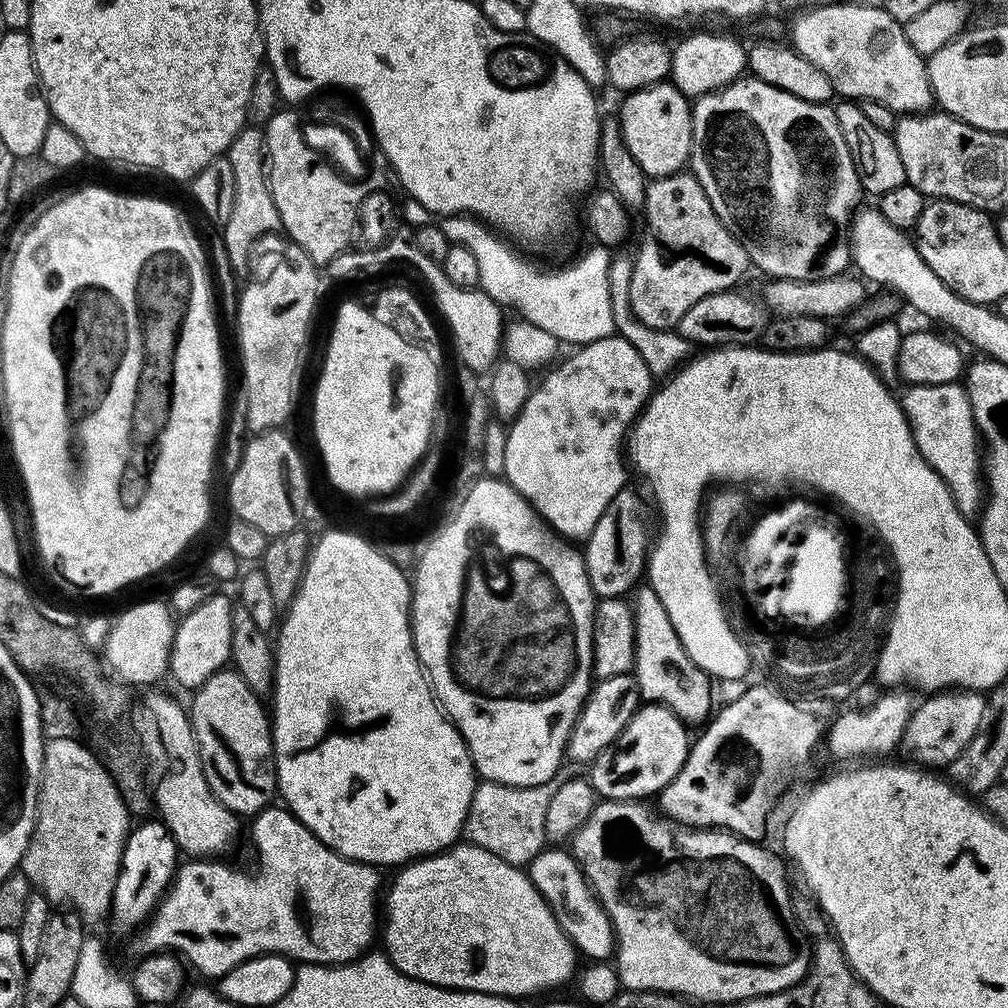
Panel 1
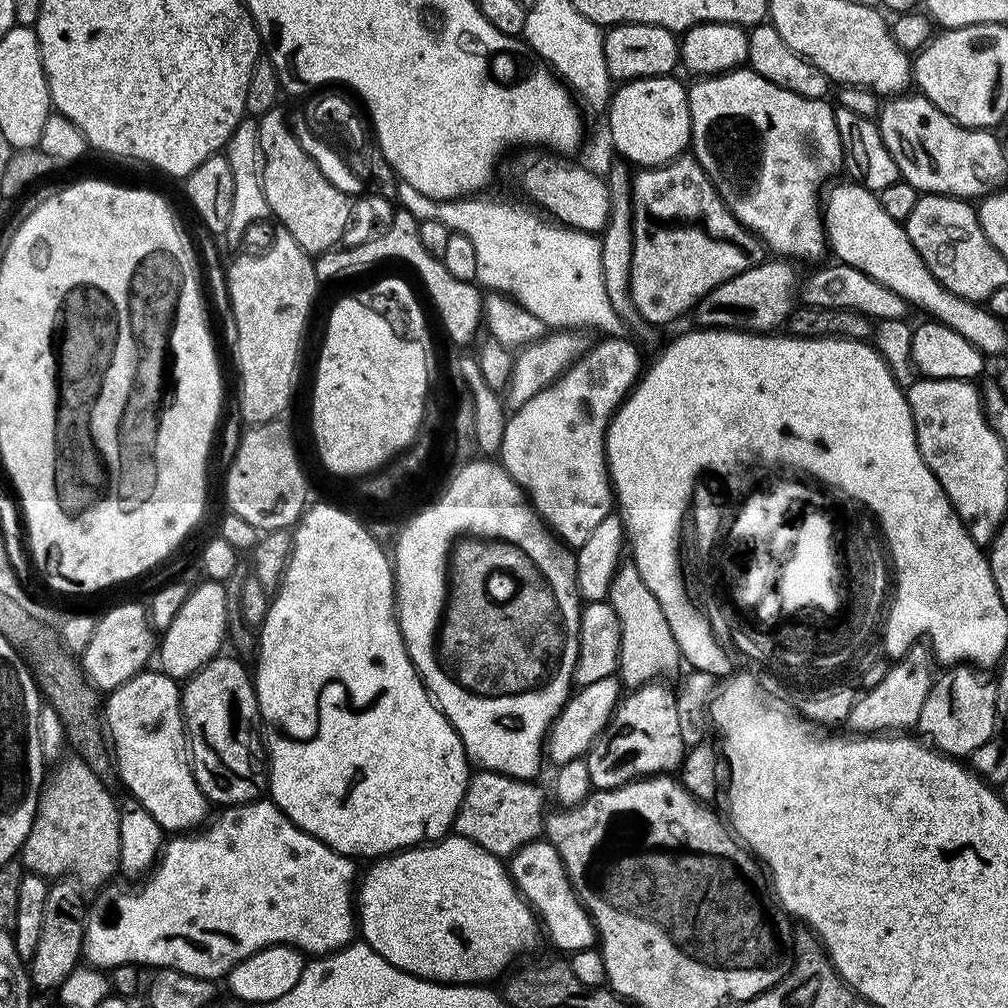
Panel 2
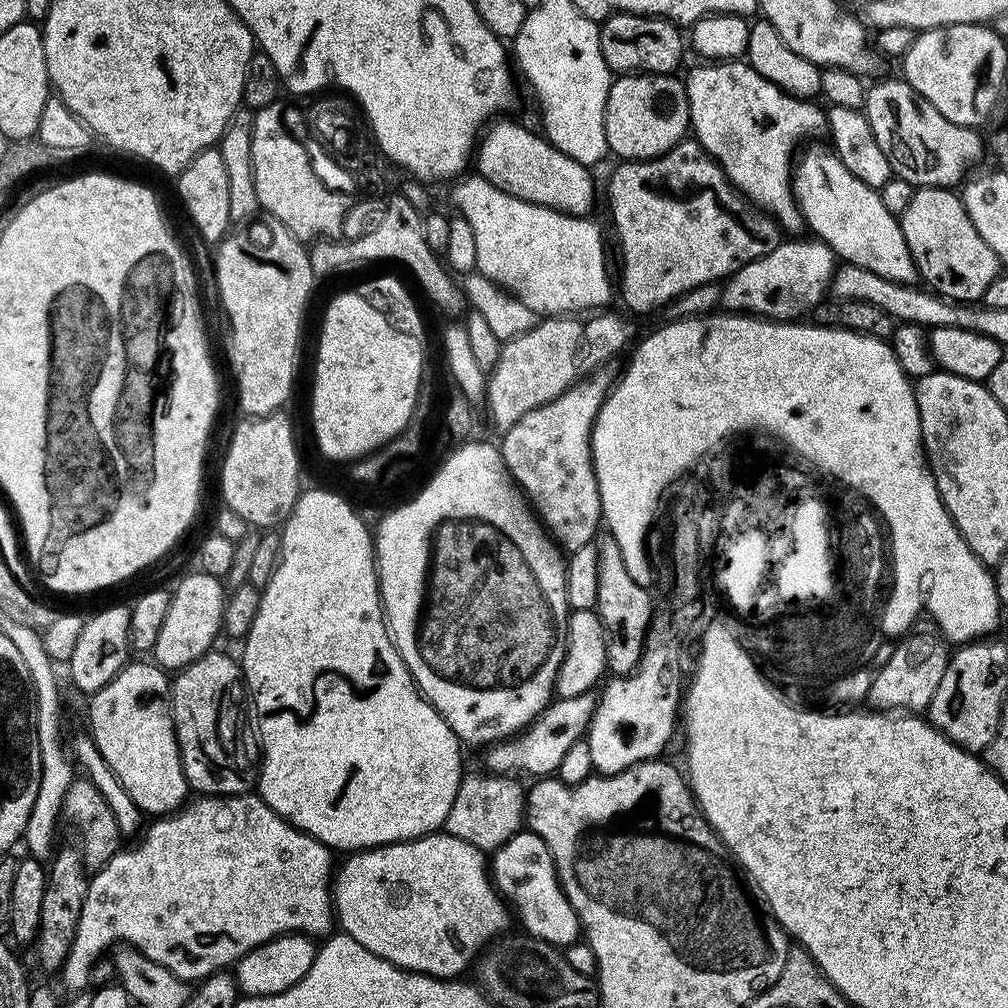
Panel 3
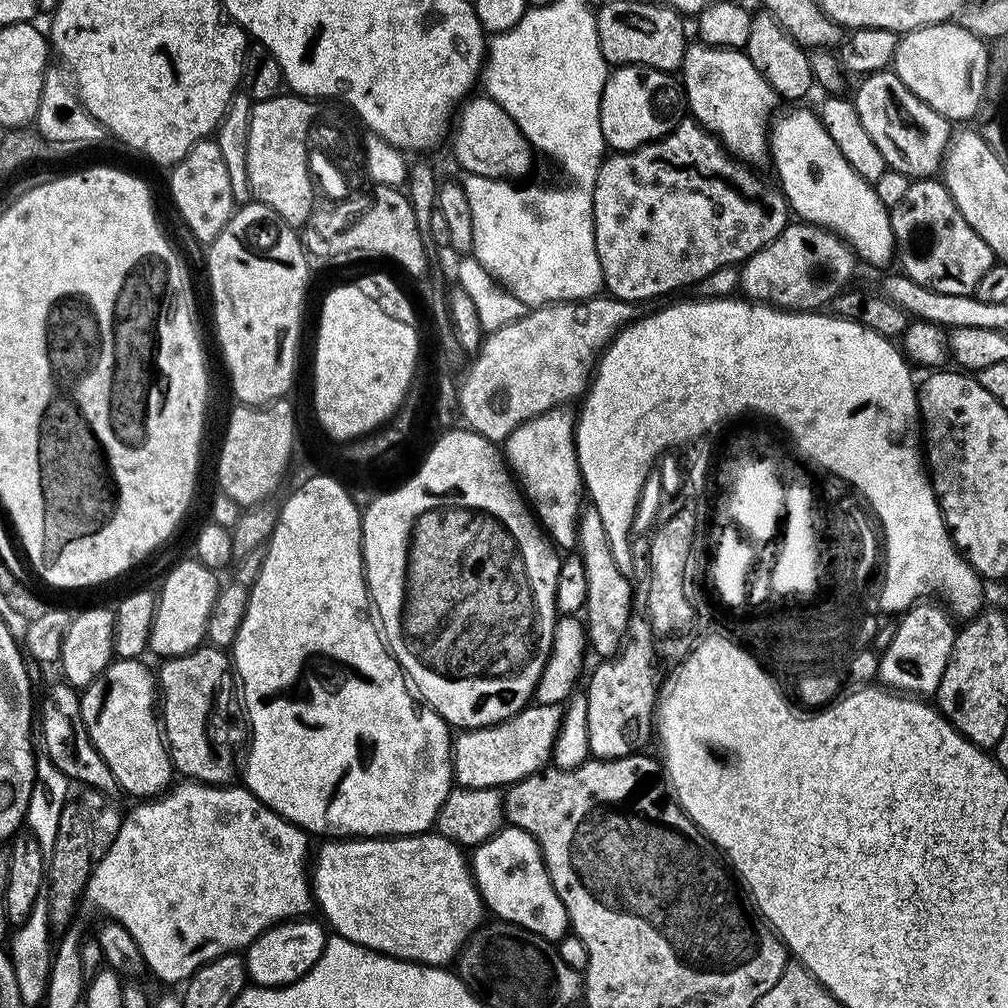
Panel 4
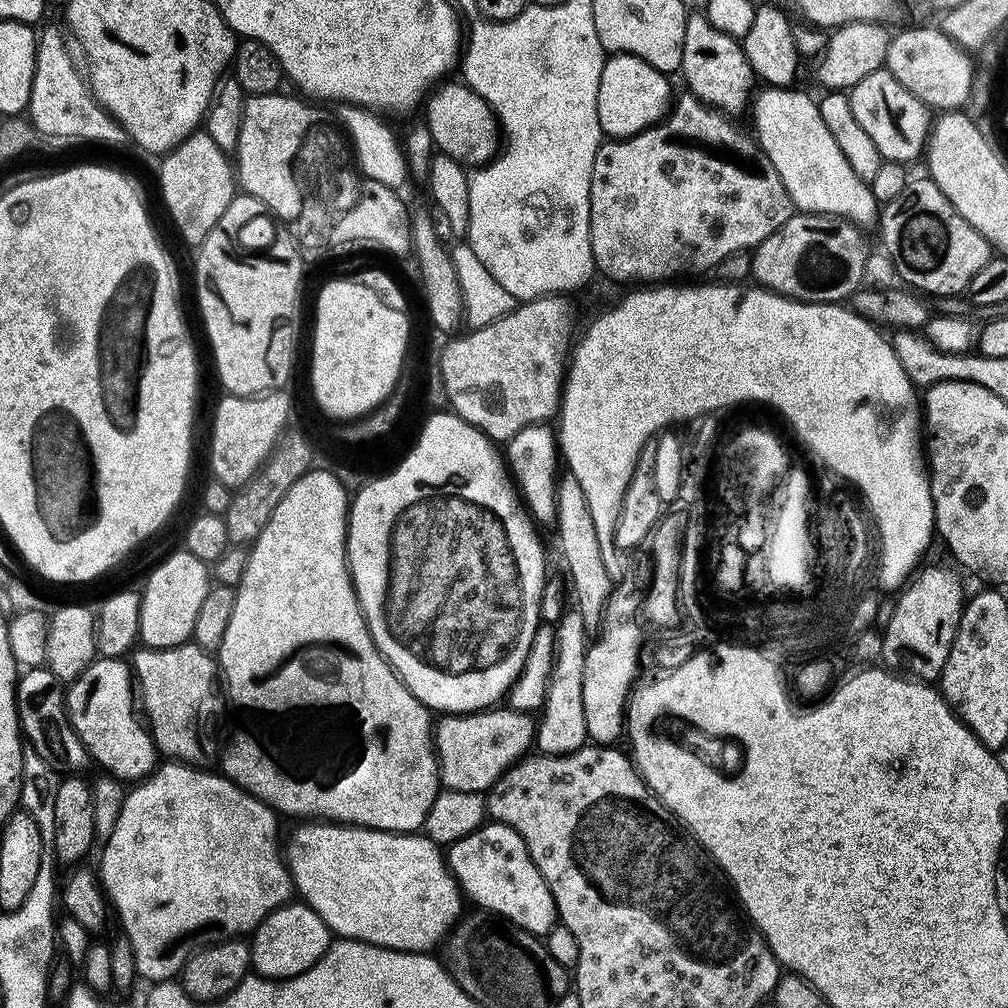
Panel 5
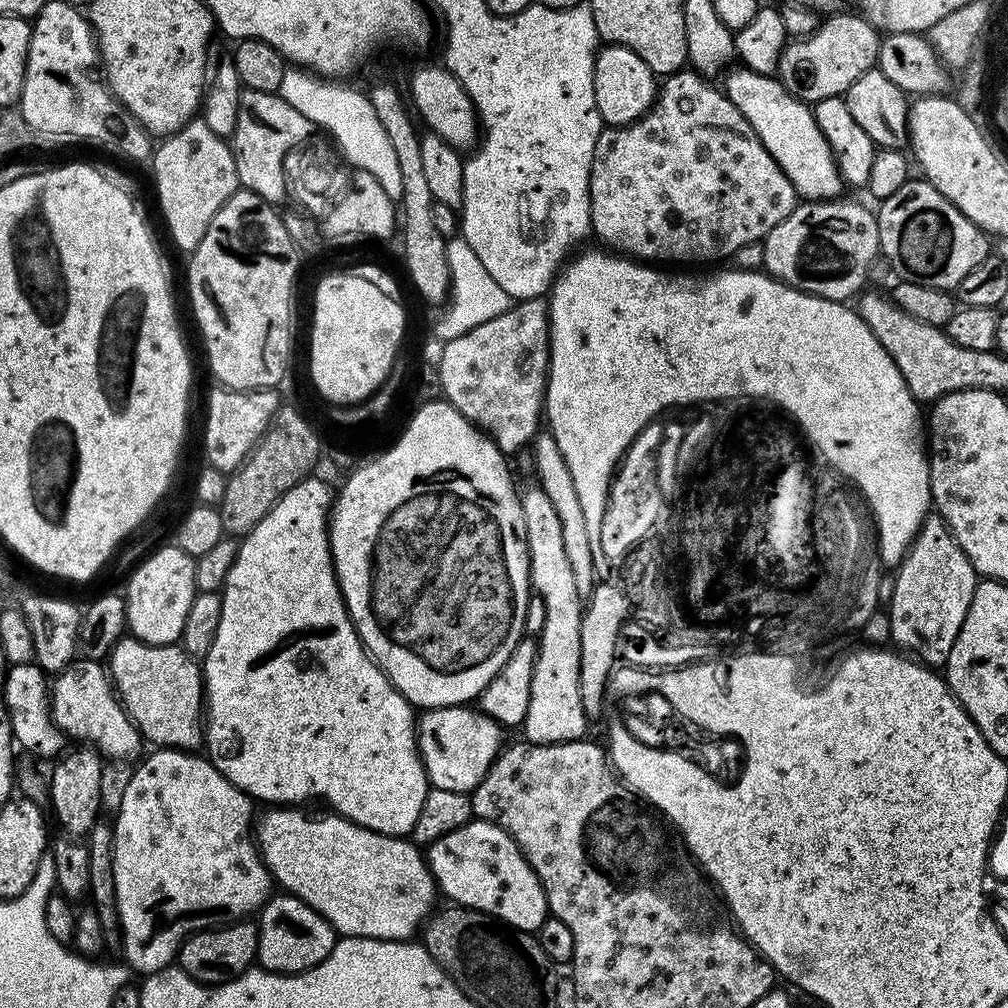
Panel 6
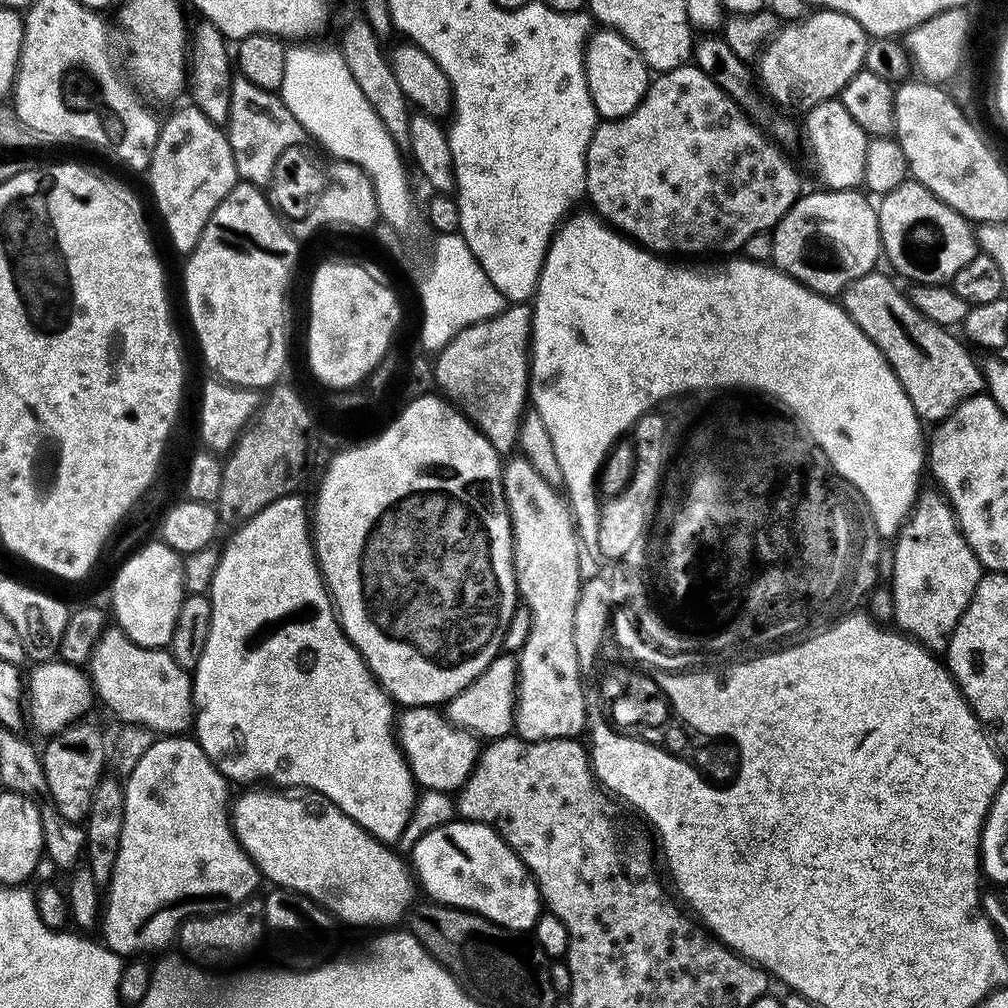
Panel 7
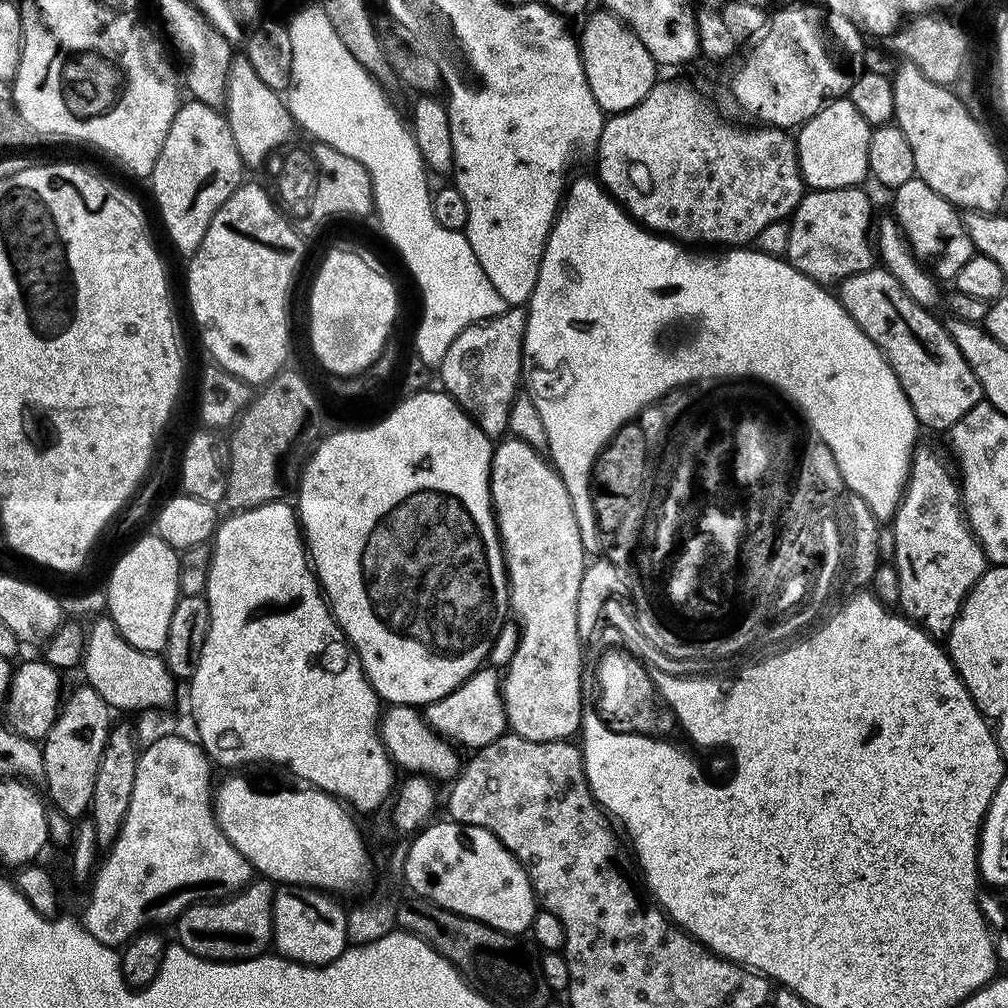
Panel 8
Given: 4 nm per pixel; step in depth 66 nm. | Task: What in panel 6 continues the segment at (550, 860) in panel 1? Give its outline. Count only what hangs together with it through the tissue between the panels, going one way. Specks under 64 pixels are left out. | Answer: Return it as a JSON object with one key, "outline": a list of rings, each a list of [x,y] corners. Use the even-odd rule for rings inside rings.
{"outline":[[[472,818],[458,829],[437,838],[436,841],[427,845],[426,859],[428,869],[432,871],[432,877],[436,880],[437,889],[443,895],[445,892],[452,899],[449,901],[453,905],[485,912],[496,917],[503,924],[518,929],[519,932],[533,934],[539,933],[541,926],[550,915],[544,887],[540,885],[540,880],[534,874],[530,862],[526,862],[522,850],[514,842],[514,838],[510,838],[510,834],[506,834],[506,830],[502,830],[490,822]]]}

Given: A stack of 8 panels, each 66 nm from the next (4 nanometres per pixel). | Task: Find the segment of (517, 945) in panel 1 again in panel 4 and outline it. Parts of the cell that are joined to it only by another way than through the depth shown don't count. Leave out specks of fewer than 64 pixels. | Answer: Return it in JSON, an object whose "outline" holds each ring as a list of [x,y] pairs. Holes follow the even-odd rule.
{"outline":[[[429,830],[415,836],[386,836],[383,838],[328,838],[323,841],[320,849],[315,849],[314,859],[310,864],[310,883],[312,895],[317,909],[324,911],[327,927],[333,933],[342,938],[350,938],[350,942],[358,942],[358,946],[366,946],[375,952],[381,952],[387,956],[393,956],[399,960],[412,960],[416,964],[435,964],[448,966],[455,961],[460,954],[460,948],[467,942],[469,936],[480,927],[486,916],[484,900],[476,888],[472,877],[469,857],[465,849],[454,841]]]}

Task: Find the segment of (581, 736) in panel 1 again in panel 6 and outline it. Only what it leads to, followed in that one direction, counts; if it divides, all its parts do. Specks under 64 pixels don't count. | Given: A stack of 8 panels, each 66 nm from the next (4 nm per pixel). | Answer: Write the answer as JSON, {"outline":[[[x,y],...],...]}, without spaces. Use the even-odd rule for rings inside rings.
{"outline":[[[472,706],[421,711],[416,721],[416,750],[424,763],[429,785],[438,790],[471,794],[505,747],[504,732],[497,720]]]}

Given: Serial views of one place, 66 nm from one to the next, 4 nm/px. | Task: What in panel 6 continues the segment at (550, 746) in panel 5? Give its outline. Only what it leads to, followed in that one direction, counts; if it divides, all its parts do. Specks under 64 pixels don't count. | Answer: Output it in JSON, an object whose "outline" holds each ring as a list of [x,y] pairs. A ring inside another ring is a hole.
{"outline":[[[532,486],[528,493],[526,491],[523,493],[521,504],[528,535],[532,592],[543,599],[546,606],[545,628],[538,635],[536,664],[532,668],[530,682],[530,702],[522,725],[525,736],[523,739],[528,744],[564,744],[568,740],[581,739],[585,735],[584,727],[590,724],[589,717],[584,715],[578,682],[582,658],[580,627],[584,608],[582,598],[578,594],[578,586],[574,586],[574,570],[570,570],[570,558],[566,558],[566,546],[562,542],[562,522],[558,522],[558,514],[554,514],[554,506],[550,506],[550,498],[546,498],[546,494],[540,487]]]}

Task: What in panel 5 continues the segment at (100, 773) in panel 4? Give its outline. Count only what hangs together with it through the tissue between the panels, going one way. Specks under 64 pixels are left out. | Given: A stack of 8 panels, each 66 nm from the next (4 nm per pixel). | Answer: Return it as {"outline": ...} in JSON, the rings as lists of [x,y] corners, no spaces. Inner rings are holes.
{"outline":[[[46,666],[29,667],[16,681],[16,709],[20,715],[23,739],[30,745],[31,751],[33,748],[37,752],[35,755],[47,763],[49,768],[65,768],[65,773],[76,774],[84,770],[80,768],[90,764],[90,757],[70,722],[65,704],[65,685]]]}

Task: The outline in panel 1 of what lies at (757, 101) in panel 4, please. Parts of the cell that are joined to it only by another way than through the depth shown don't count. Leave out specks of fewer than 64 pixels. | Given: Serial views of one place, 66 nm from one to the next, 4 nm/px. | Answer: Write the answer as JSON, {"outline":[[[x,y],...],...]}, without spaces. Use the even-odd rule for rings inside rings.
{"outline":[[[751,74],[735,80],[725,88],[719,88],[716,92],[697,96],[692,104],[690,171],[702,186],[702,190],[706,190],[706,198],[710,198],[710,206],[714,206],[714,214],[718,214],[722,223],[743,242],[751,267],[761,268],[766,274],[765,277],[777,280],[810,280],[819,276],[838,276],[847,269],[844,267],[849,267],[852,259],[850,225],[854,213],[861,207],[862,189],[856,163],[850,154],[850,146],[846,146],[842,126],[838,126],[835,107],[794,98],[794,94],[786,94],[786,90],[778,90],[778,86],[770,86]]]}

